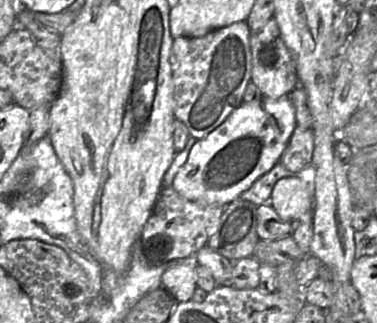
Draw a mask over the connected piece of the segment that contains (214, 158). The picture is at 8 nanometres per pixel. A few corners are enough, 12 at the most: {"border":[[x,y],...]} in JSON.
{"border":[[289,96],[244,102],[172,186],[226,206],[280,162]]}

